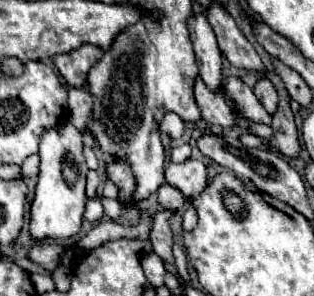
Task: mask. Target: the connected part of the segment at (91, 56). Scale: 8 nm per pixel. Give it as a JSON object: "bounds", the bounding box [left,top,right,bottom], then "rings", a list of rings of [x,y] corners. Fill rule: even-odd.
{"bounds":[53,45,103,87],"rings":[[[81,45],[79,49],[63,55],[55,55],[53,63],[69,83],[69,87],[85,87],[85,79],[89,69],[101,59],[103,49],[95,45]]]}

